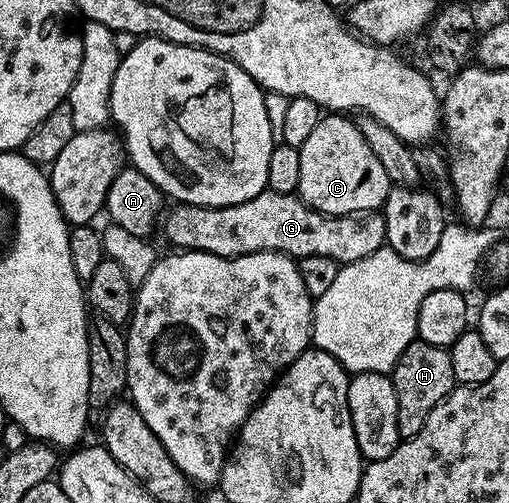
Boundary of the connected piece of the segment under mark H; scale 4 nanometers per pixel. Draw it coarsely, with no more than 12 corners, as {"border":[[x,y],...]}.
{"border":[[415,339],[392,370],[399,438],[456,388],[449,348]]}

